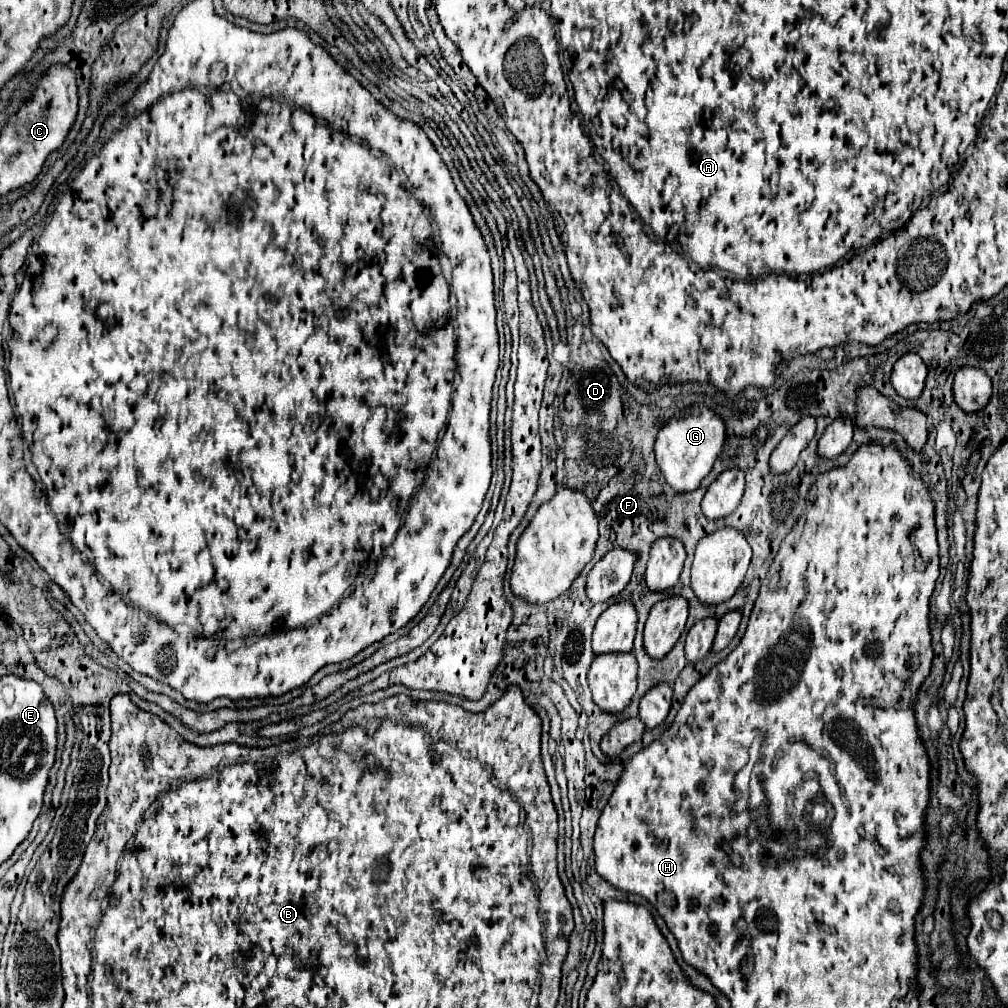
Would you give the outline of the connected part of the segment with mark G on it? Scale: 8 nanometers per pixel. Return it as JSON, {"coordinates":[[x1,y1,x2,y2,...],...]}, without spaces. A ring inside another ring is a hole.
{"coordinates":[[694,406,694,410,684,410,680,420,670,420,656,436,654,454,656,454,656,466,666,480,666,484,676,494,690,494,698,490,700,482,708,476,712,470,722,444,724,444,724,422,710,412,706,406]]}

